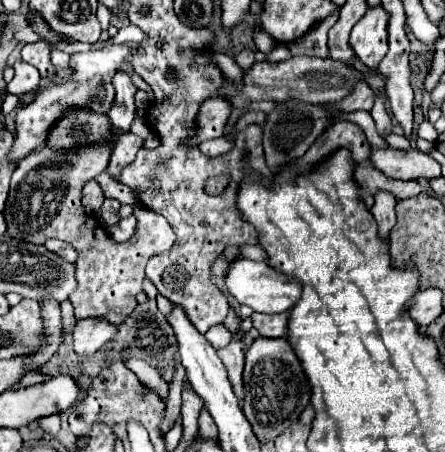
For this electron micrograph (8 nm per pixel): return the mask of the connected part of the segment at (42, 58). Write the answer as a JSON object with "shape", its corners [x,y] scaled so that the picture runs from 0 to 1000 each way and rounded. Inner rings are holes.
{"shape":[[[85,91],[72,100],[54,100],[49,131],[76,144],[94,170],[121,170],[121,144],[112,135],[112,104],[103,91]]]}

